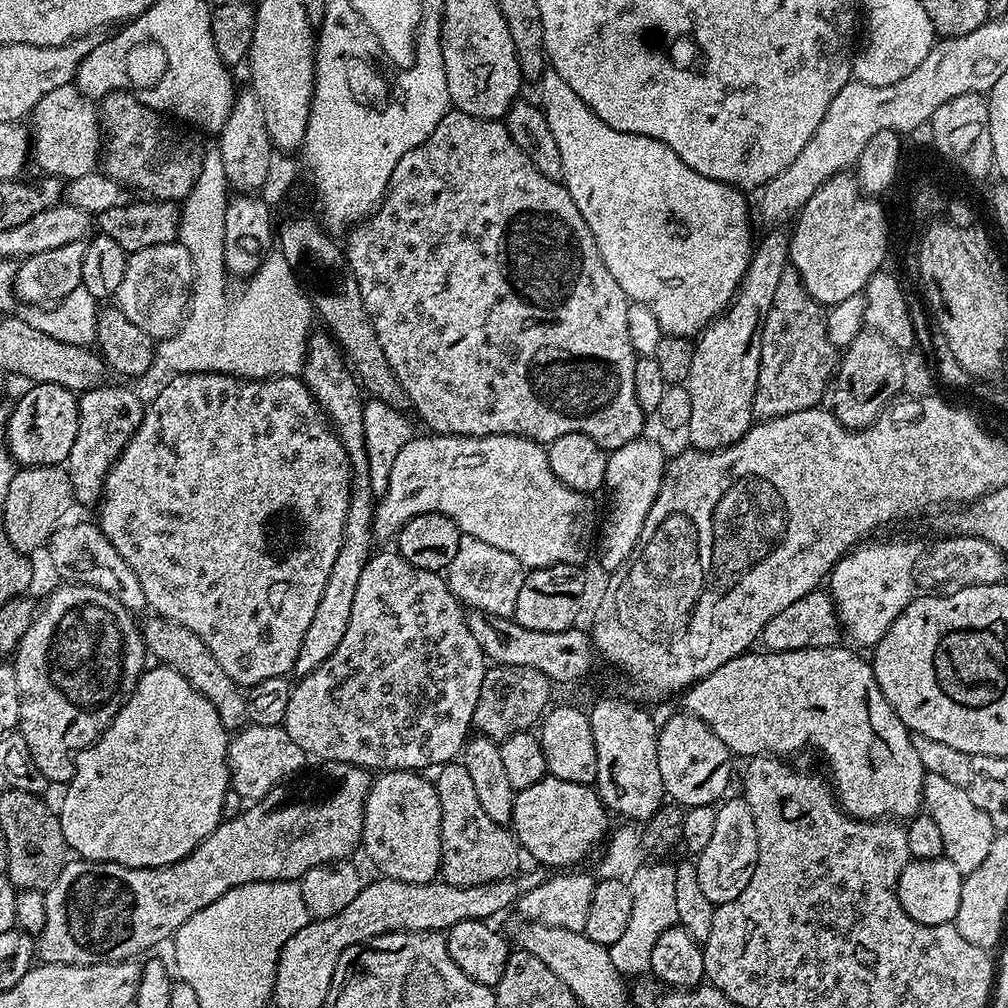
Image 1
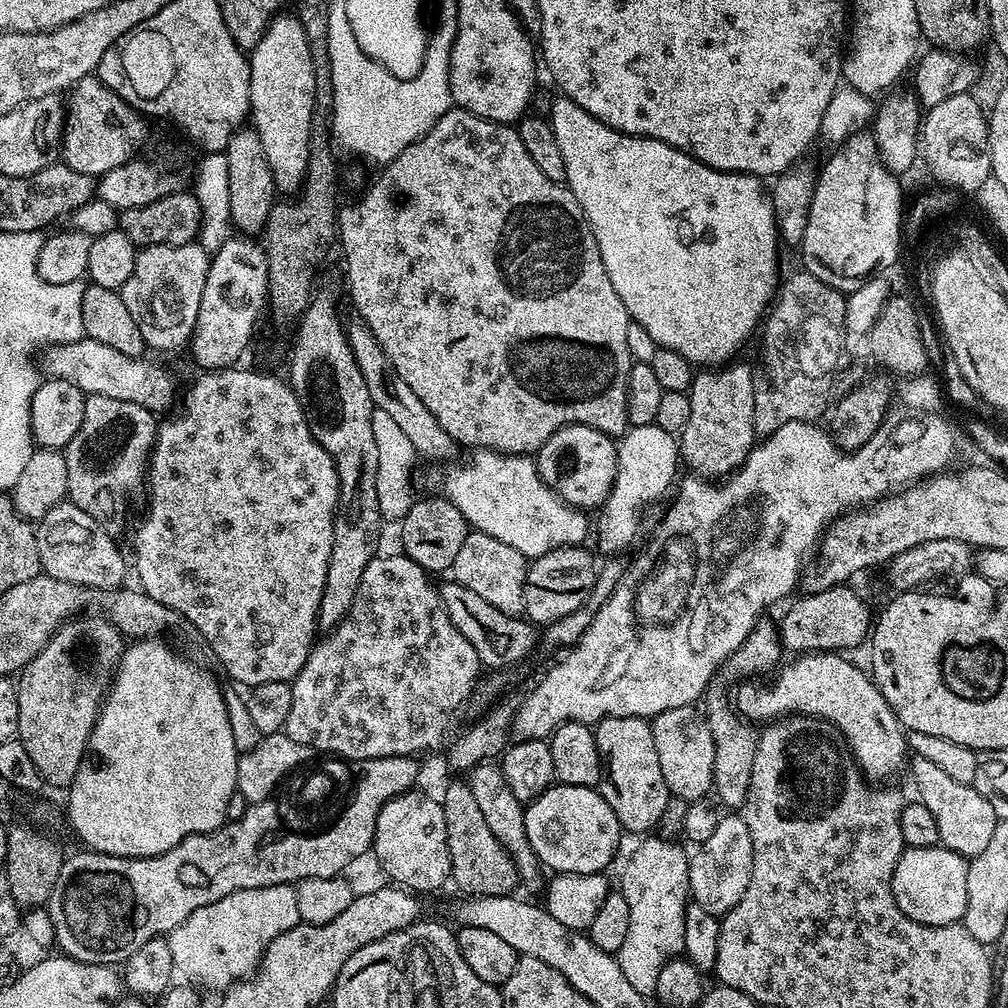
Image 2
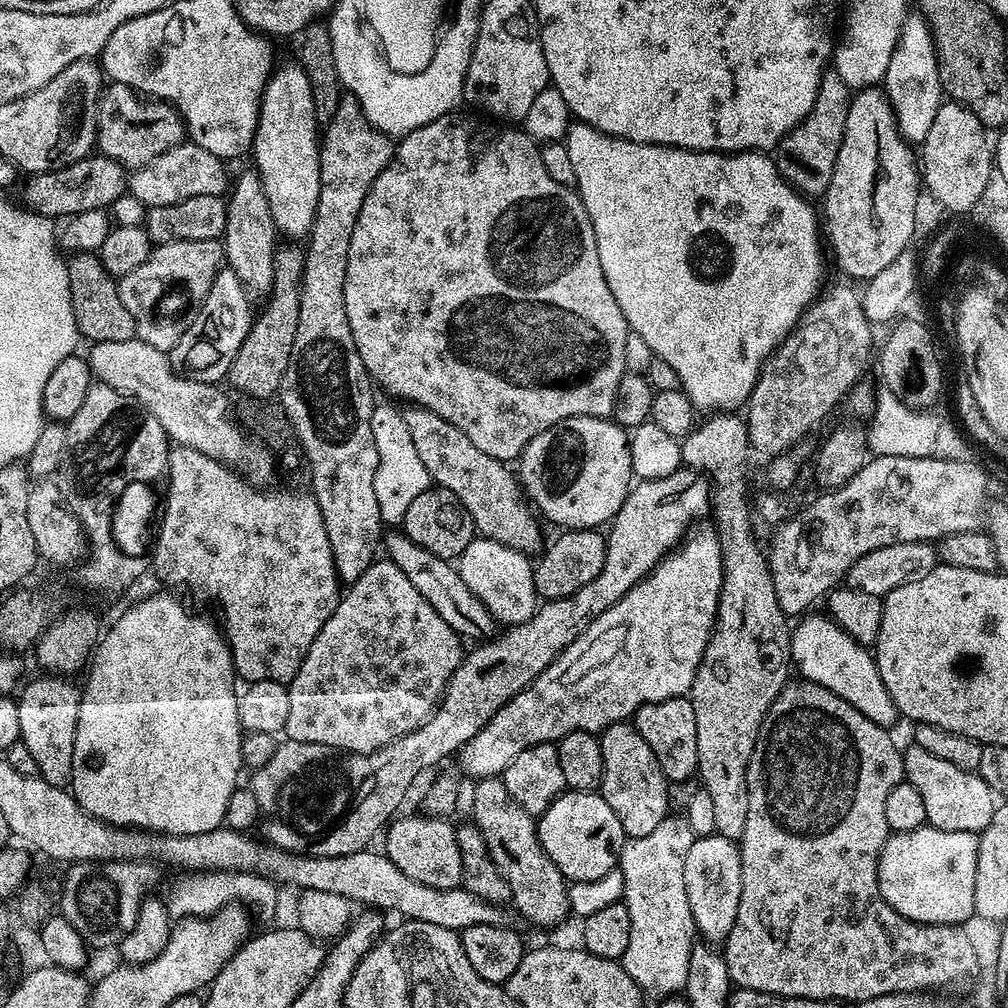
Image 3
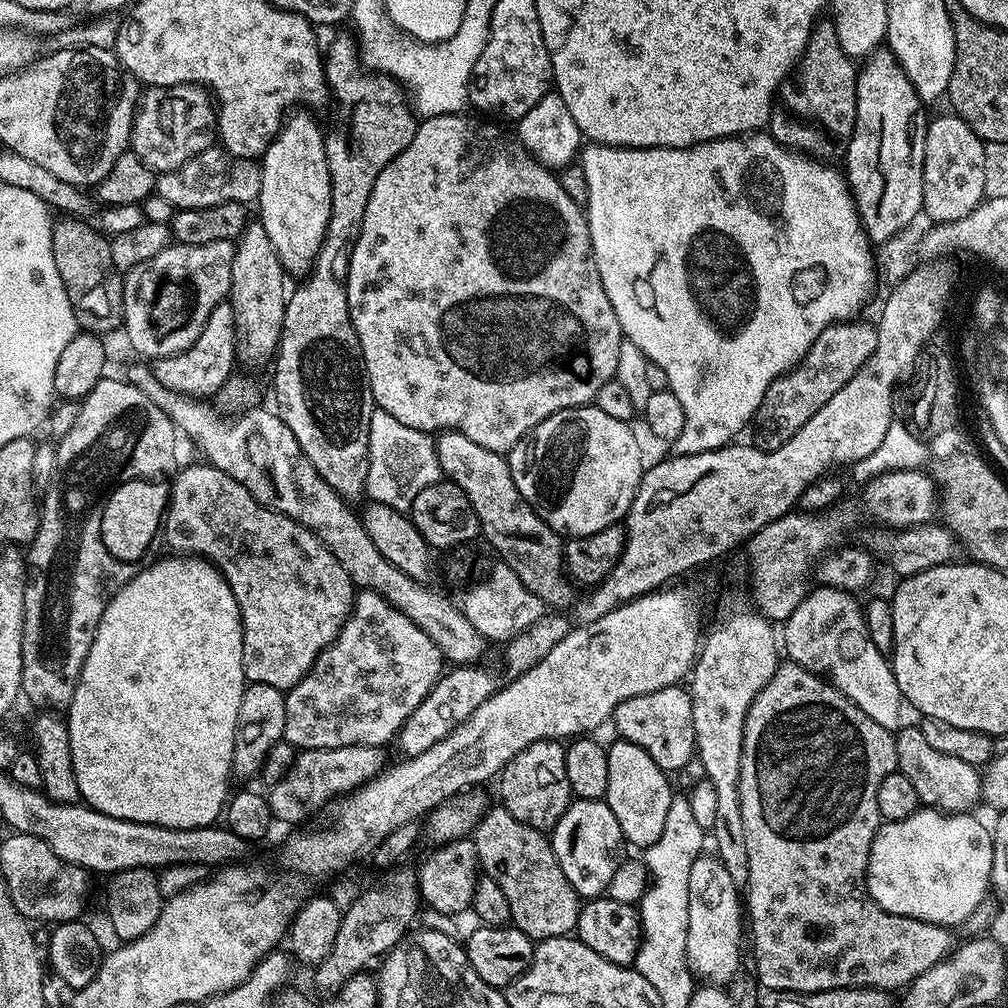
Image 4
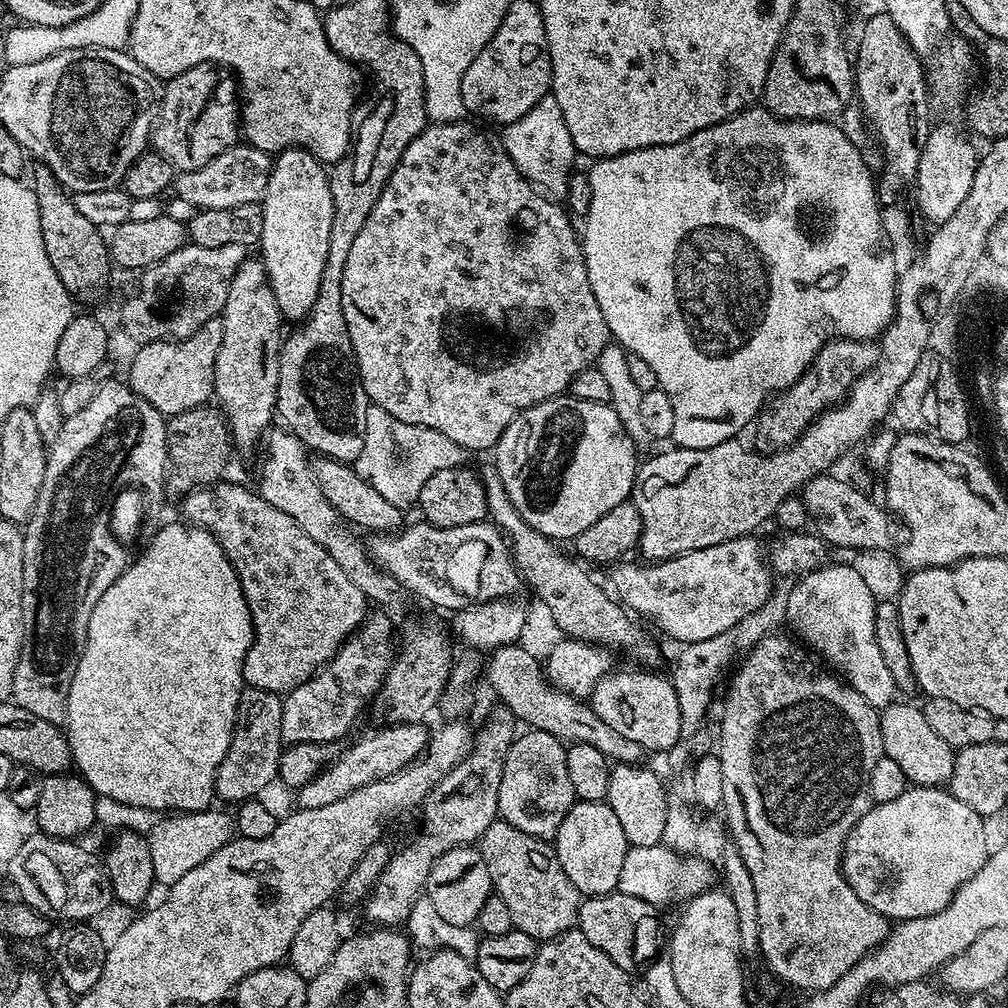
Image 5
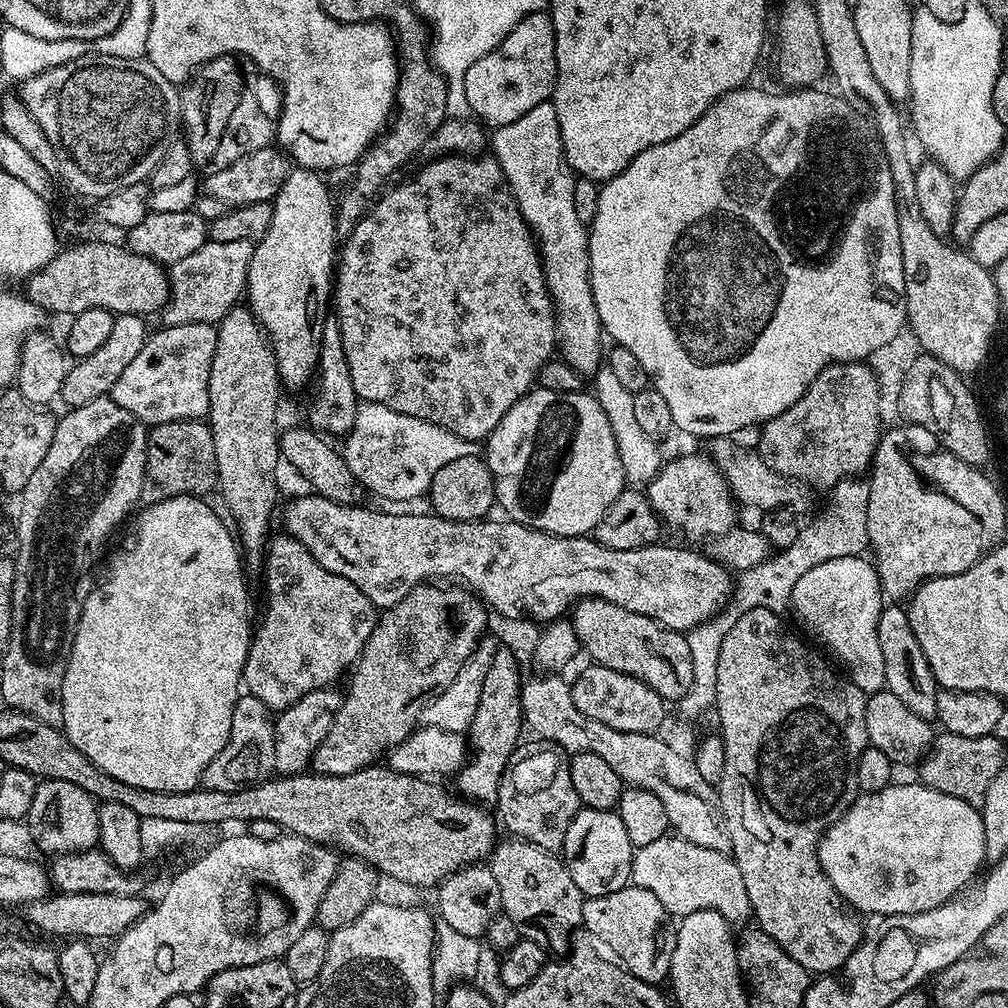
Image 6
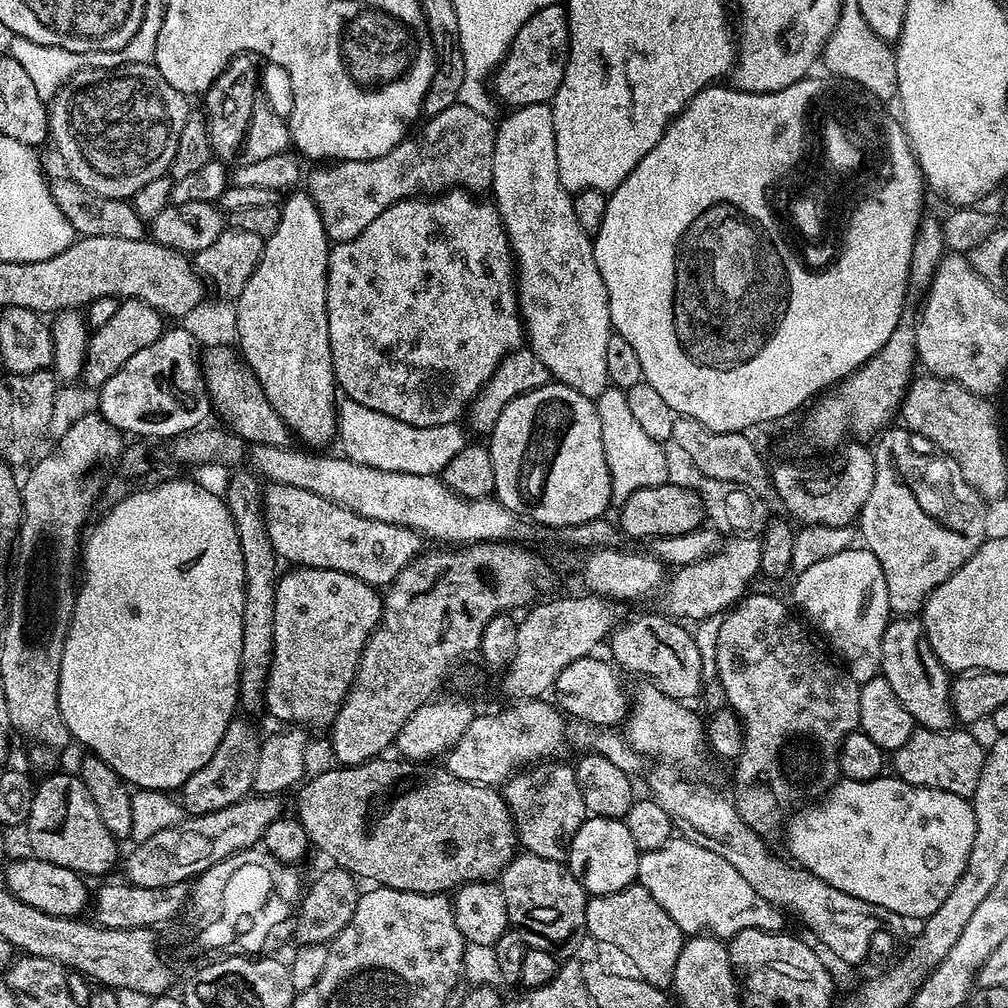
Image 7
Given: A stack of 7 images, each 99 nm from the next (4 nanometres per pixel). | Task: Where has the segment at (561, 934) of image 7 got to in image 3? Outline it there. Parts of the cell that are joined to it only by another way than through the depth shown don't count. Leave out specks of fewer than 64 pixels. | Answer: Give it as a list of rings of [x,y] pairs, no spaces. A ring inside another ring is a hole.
[[[500,776],[476,780],[474,786],[470,820],[478,830],[482,830],[486,850],[494,866],[498,866],[498,874],[510,882],[511,907],[517,908],[530,923],[540,928],[552,928],[569,919],[569,881],[564,879],[558,866],[550,862],[546,850],[542,850],[542,842],[536,833],[536,820],[529,812],[522,810],[514,798],[510,798],[510,790],[506,790]]]

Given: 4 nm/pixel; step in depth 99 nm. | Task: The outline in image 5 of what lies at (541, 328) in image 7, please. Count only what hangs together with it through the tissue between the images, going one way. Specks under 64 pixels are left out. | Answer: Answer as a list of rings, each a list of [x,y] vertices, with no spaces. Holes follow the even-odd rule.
[[[551,94],[543,96],[522,118],[503,129],[502,139],[514,166],[535,187],[560,198],[568,191],[568,177],[574,171],[572,163],[578,160],[570,130],[566,130],[566,118],[562,118],[562,106]]]

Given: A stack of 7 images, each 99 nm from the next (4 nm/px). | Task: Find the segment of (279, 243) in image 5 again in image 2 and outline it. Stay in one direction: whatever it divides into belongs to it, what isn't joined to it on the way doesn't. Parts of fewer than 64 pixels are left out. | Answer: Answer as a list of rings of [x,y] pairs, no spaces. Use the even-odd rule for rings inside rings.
[[[284,15],[273,16],[260,41],[250,50],[248,106],[251,127],[260,136],[277,189],[284,194],[295,194],[300,191],[308,168],[312,119],[316,113],[316,83],[306,30],[296,15]]]

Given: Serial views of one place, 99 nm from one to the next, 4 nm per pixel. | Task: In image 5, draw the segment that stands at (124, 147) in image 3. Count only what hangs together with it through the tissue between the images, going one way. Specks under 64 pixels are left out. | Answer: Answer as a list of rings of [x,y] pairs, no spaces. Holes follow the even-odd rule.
[[[199,64],[164,84],[164,98],[160,102],[160,115],[150,144],[161,156],[172,161],[181,173],[192,171],[192,164],[196,164],[196,156],[192,156],[192,152],[200,152],[200,140],[192,140],[192,136],[196,136],[200,112],[204,112],[204,104],[208,104],[208,96],[213,94],[212,67],[211,64]]]

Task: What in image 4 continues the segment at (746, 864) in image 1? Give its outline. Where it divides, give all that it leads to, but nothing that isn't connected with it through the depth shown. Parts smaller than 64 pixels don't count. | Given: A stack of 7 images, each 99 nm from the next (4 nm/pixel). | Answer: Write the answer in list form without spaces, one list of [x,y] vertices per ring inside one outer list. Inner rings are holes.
[[[701,854],[690,868],[686,958],[692,975],[723,985],[741,971],[742,892],[715,854]]]

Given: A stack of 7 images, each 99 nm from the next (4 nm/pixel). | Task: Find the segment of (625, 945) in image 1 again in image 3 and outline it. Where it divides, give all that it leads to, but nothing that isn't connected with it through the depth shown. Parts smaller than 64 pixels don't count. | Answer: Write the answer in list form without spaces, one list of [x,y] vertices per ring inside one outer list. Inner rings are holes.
[[[670,814],[646,838],[627,839],[620,852],[624,899],[630,912],[629,945],[620,963],[645,995],[667,998],[683,991],[697,930],[686,896],[687,851],[696,837],[687,817]]]

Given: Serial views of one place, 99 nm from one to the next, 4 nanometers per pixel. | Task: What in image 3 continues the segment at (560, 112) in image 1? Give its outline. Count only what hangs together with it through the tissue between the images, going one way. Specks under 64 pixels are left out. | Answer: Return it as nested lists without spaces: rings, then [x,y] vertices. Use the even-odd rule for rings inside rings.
[[[579,122],[569,123],[567,133],[562,141],[566,150],[570,150],[570,162],[574,166],[574,178],[576,179],[575,191],[580,194],[580,201],[586,206],[586,214],[590,214],[590,222],[594,226],[594,234],[598,242],[598,258],[602,262],[602,274],[606,274],[606,282],[618,298],[618,306],[622,306],[622,314],[626,318],[629,329],[635,335],[650,346],[653,357],[662,362],[667,362],[674,369],[674,374],[678,374],[680,379],[680,388],[690,398],[692,405],[696,407],[697,413],[700,414],[732,414],[737,410],[743,409],[748,402],[748,396],[754,390],[756,380],[760,377],[762,366],[768,361],[769,356],[780,347],[780,344],[792,332],[800,322],[801,316],[808,311],[812,301],[821,295],[822,287],[820,283],[824,280],[824,260],[826,264],[826,252],[822,247],[822,224],[818,219],[818,212],[811,208],[809,201],[801,196],[795,188],[792,188],[782,178],[782,174],[776,169],[776,160],[771,155],[759,152],[692,152],[688,148],[668,148],[664,144],[639,144],[633,140],[623,140],[617,136],[607,136],[604,132],[599,132],[594,126],[582,124]]]

